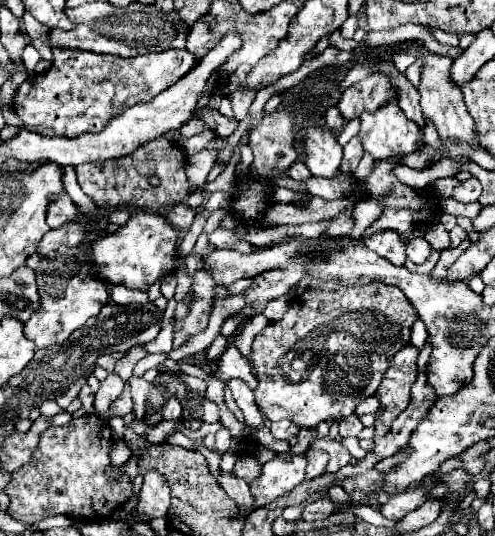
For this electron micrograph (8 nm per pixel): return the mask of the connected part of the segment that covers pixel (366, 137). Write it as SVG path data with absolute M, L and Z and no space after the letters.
M394 101L378 109L378 113L360 115L360 131L364 151L374 159L398 157L418 151L418 141L424 141L422 131L410 121Z

